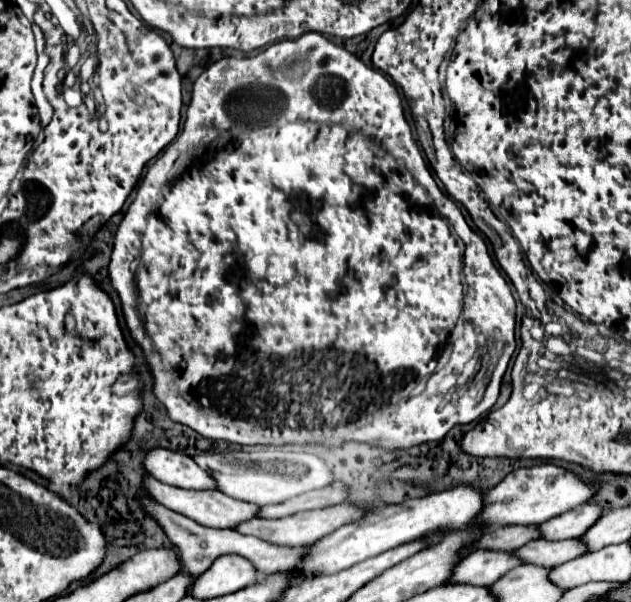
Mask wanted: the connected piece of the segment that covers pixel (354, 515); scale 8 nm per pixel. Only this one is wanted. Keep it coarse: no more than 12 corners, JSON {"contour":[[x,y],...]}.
{"contour":[[333,505],[241,521],[243,535],[303,547],[357,521],[365,507]]}

